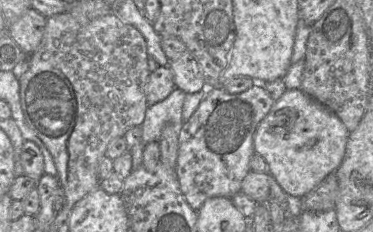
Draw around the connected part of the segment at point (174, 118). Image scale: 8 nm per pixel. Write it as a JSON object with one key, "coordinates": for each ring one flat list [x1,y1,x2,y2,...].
{"coordinates":[[175,87,171,94,161,102,148,106,145,119,141,125,141,142,130,148,132,155,132,168,143,166,143,152,146,145,158,141,164,127,172,124,174,128,181,131,185,123,183,117,183,106,186,93]]}

